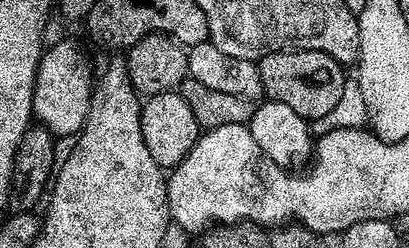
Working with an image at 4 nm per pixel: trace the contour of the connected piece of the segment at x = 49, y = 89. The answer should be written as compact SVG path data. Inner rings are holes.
M66 40L46 47L36 72L36 88L33 91L34 117L57 136L80 133L92 104L91 68L86 56L72 42Z

